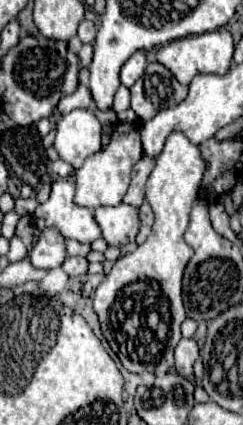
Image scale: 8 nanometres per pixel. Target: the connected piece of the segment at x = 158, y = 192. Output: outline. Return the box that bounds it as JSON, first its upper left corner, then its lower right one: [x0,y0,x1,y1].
[94,130,206,374]

